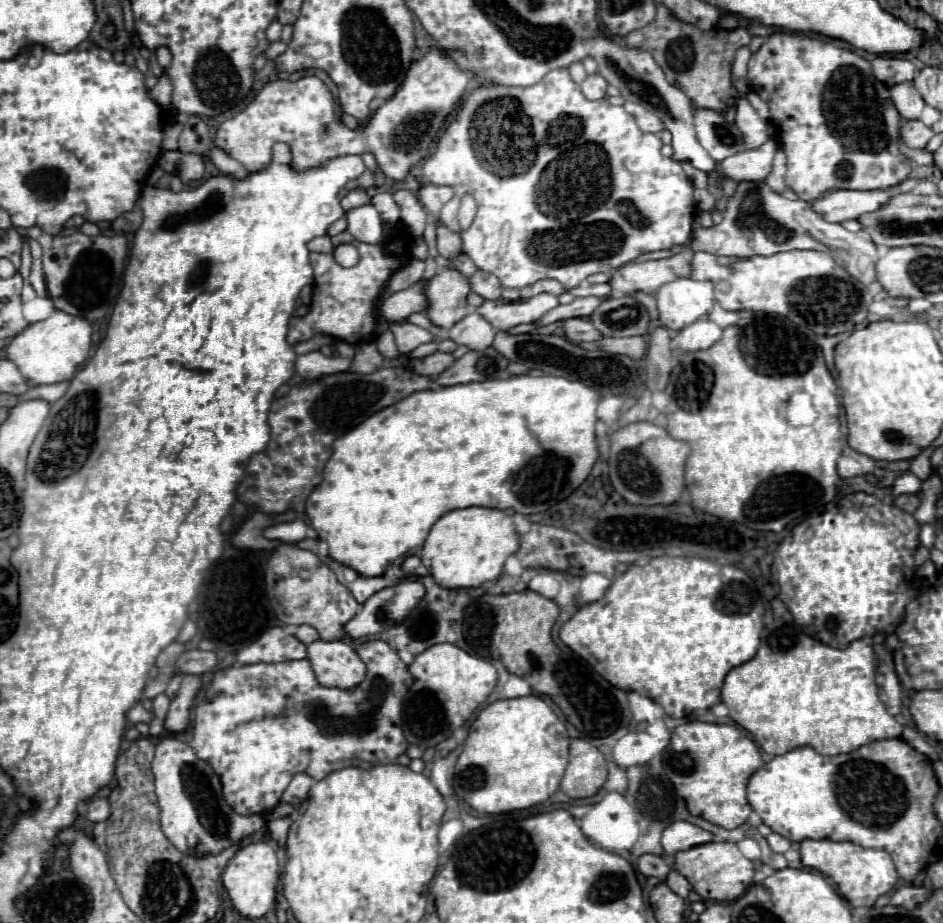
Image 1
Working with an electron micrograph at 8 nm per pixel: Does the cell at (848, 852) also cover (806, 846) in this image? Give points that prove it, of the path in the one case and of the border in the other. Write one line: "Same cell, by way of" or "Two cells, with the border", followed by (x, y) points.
Same cell, by way of (836, 857), (827, 849)

